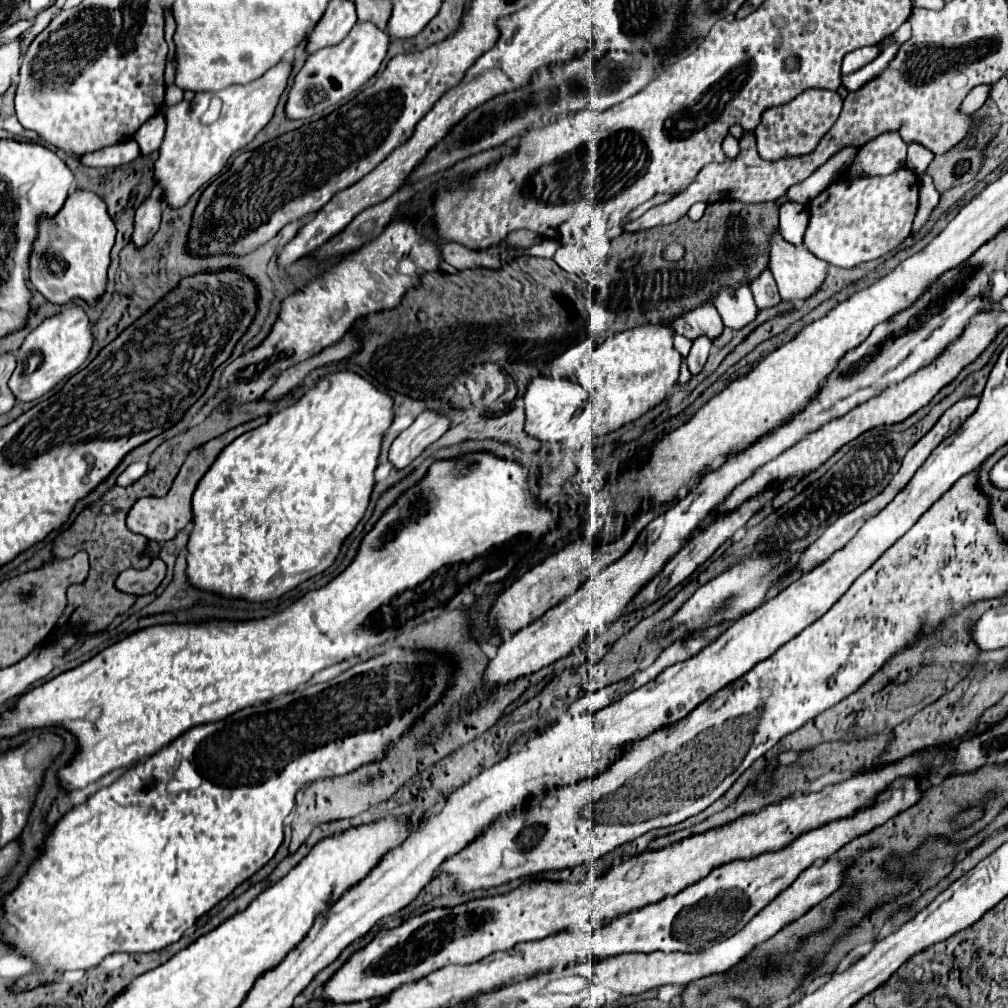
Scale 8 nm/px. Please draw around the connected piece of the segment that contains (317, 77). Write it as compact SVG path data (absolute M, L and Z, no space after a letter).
M357 22L349 36L345 40L341 40L341 44L323 48L321 52L315 52L307 58L305 66L301 68L301 72L295 78L295 84L289 92L289 100L285 106L285 112L289 118L297 120L297 118L307 118L313 116L317 112L321 112L323 108L343 100L345 96L349 96L351 92L359 90L381 66L387 50L389 50L389 34L379 30L375 24L369 22Z

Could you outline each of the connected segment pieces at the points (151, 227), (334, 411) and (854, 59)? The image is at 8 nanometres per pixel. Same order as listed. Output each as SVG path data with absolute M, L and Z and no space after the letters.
M155 186L149 198L141 202L141 208L137 208L135 214L135 232L131 236L135 246L143 246L157 232L161 222L161 210L163 210L163 194L161 188Z
M341 370L341 372L323 376L295 404L291 404L289 408L285 408L281 412L275 412L273 416L269 416L269 420L263 426L241 434L229 446L225 446L219 454L219 460L213 462L213 466L207 470L207 474L203 476L203 480L199 482L199 486L193 494L193 530L191 530L189 544L187 544L189 582L197 588L215 590L215 592L221 592L231 598L247 598L253 602L255 600L261 602L261 600L269 600L269 598L279 598L281 594L295 588L303 580L329 568L337 556L337 550L341 548L341 542L363 518L363 512L369 504L369 496L375 486L375 468L377 468L379 454L381 454L383 434L393 424L393 416L395 416L393 414L393 398L387 392L381 392L375 384L371 384L367 378L359 376L357 372Z
M877 46L853 50L851 54L847 54L847 56L843 58L843 74L851 74L851 72L863 68L863 66L869 64L877 54L879 54L879 48L877 48Z

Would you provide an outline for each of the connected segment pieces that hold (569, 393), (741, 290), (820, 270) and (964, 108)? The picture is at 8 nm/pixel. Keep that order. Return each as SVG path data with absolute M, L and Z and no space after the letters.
M537 376L529 382L525 396L525 414L527 414L527 422L525 422L525 432L537 440L563 440L565 438L565 428L571 422L571 418L575 416L577 408L583 408L587 404L587 392L567 380L567 378L545 378L545 376Z
M739 284L735 290L725 288L725 292L717 292L717 300L713 302L723 318L723 324L733 330L747 326L757 314L757 306L749 292L749 284Z
M775 230L773 236L769 236L769 270L775 276L779 294L783 300L805 300L809 298L825 280L825 270L827 270L827 262L819 260L817 256L813 256L805 246L795 246L791 242L787 242L781 236L781 230Z
M977 86L973 88L965 100L961 102L961 112L963 114L973 114L975 110L979 110L983 106L983 102L987 100L987 94L989 94L989 86Z

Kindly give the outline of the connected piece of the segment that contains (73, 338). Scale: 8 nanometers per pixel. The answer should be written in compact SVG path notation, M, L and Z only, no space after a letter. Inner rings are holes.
M73 304L71 308L63 308L59 314L45 318L35 330L31 330L27 334L25 342L21 344L21 348L17 352L17 368L9 380L9 388L17 396L17 402L37 400L45 392L49 392L55 384L59 384L63 378L73 376L83 366L83 362L89 358L91 346L93 346L93 324L91 324L85 308ZM31 352L41 354L43 362L35 372L25 374L25 362Z

